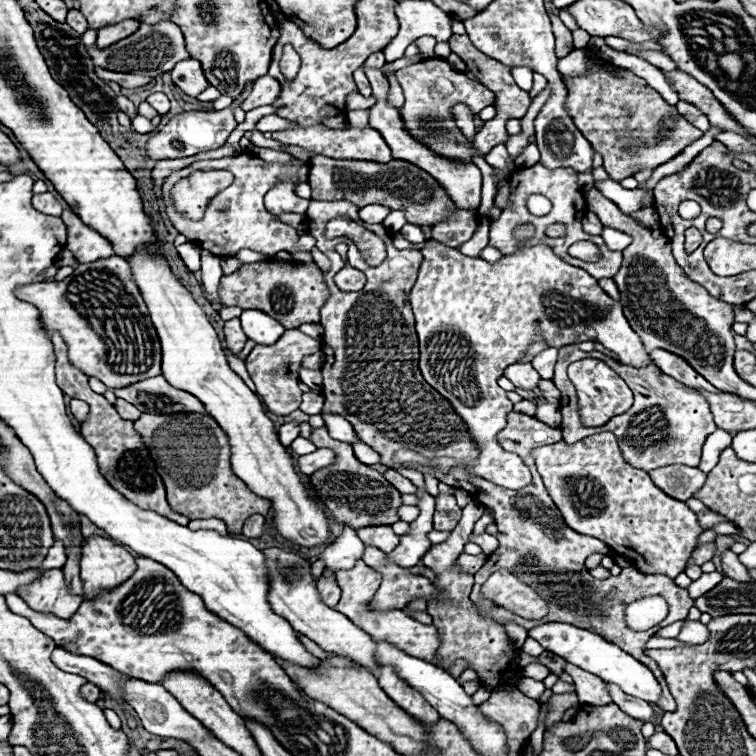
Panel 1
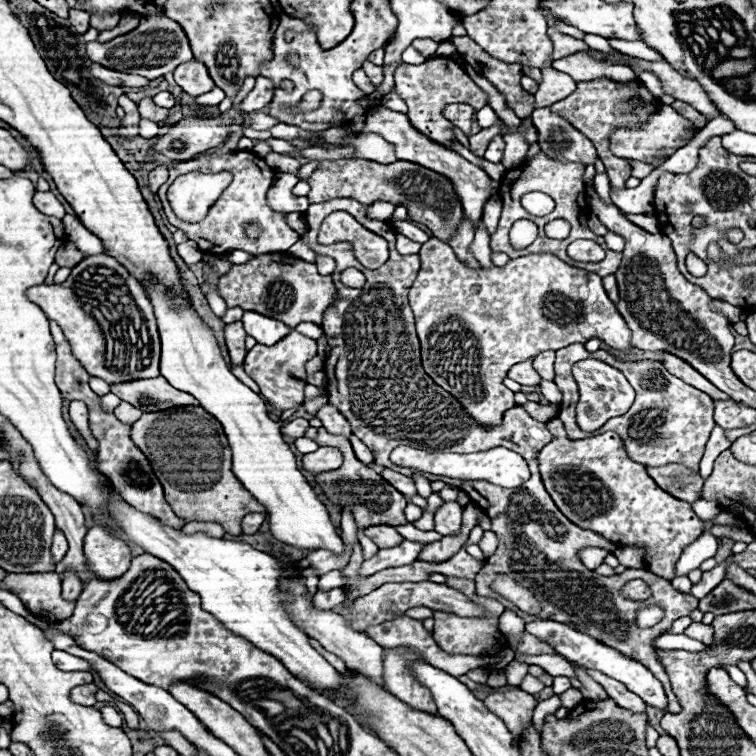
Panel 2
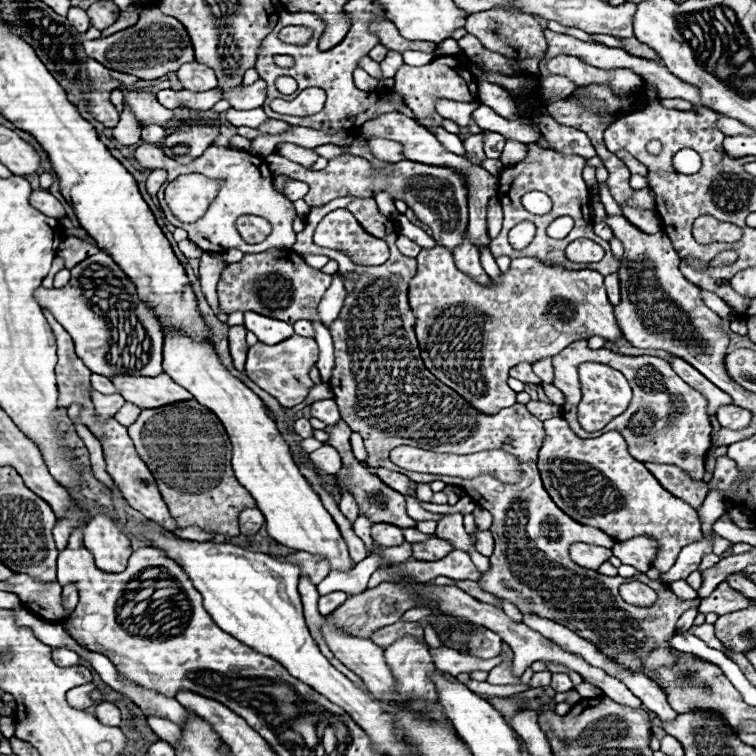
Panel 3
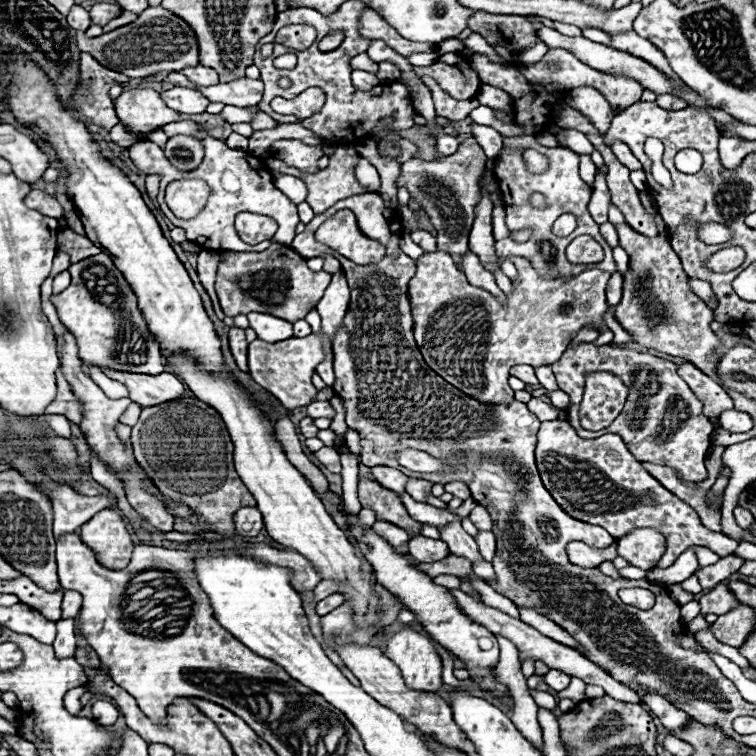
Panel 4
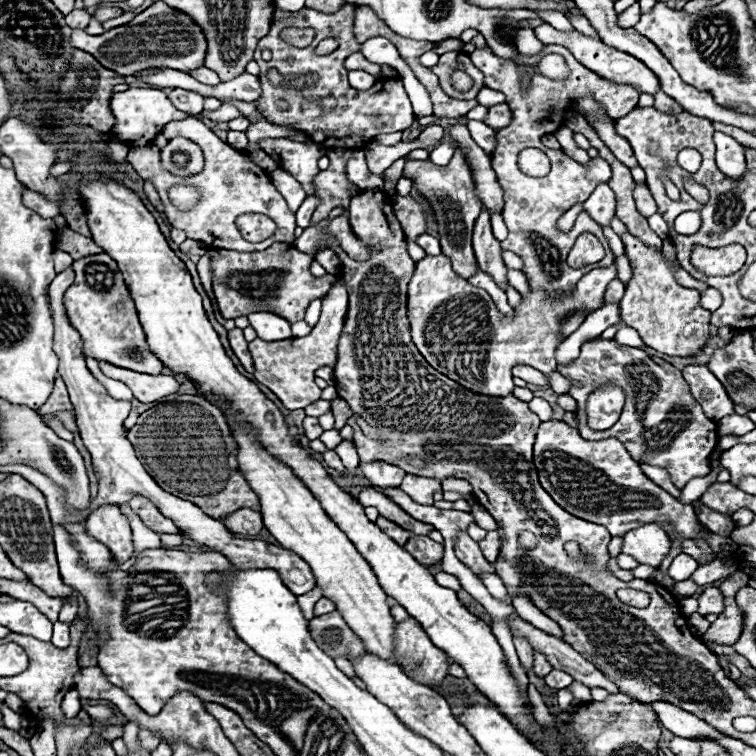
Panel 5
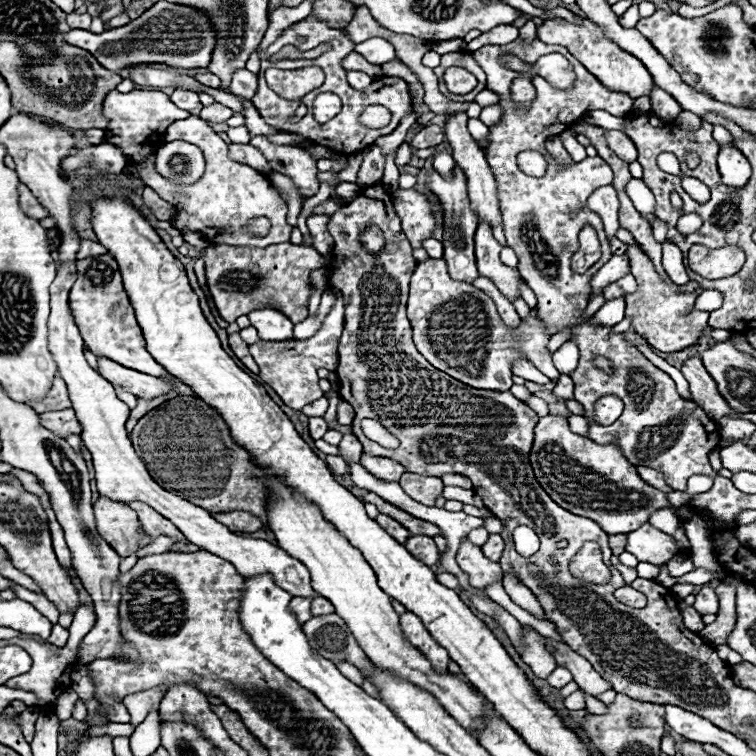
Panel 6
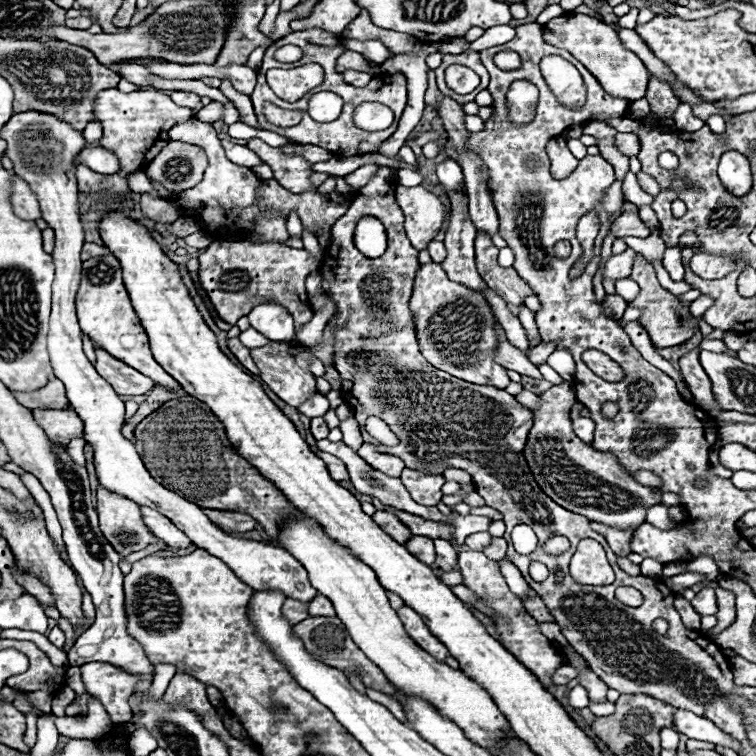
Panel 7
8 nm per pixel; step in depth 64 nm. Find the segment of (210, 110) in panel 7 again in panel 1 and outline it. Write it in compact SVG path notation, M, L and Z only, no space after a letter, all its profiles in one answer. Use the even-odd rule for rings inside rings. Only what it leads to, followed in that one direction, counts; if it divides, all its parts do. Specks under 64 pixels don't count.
M270 114L270 116L260 118L258 124L256 124L256 128L260 132L280 132L280 130L288 130L288 128L294 128L294 126L298 126L298 124L296 122L290 122L290 120L282 120L276 114Z

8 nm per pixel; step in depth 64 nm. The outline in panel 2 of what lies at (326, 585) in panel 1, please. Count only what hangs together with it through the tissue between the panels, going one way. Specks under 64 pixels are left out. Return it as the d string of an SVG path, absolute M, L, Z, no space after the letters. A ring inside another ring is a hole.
M332 588L332 590L316 590L314 594L314 606L320 610L334 610L340 606L344 600L344 590L342 588Z

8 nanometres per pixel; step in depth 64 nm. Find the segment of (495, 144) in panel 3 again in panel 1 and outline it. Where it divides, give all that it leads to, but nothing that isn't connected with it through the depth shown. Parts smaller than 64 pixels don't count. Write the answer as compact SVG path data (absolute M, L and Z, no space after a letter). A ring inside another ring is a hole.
M505 144L494 146L484 158L486 158L486 162L488 162L492 168L502 170L506 178L512 178L512 174L518 170L518 166L514 166L512 160L510 160Z

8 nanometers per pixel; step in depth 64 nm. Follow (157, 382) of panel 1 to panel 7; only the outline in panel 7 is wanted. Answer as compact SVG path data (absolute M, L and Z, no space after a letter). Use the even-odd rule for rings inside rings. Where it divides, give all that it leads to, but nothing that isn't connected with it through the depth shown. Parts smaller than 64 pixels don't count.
M96 348L96 370L100 376L104 376L104 380L112 384L118 394L124 396L142 396L156 388L152 378L136 372L134 368L128 368L124 362L112 358L100 348Z

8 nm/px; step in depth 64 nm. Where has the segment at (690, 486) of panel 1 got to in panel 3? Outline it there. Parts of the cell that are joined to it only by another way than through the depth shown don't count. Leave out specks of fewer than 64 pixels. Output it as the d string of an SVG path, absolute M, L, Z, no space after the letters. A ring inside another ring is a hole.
M646 464L646 468L652 472L652 476L656 476L656 480L660 480L662 488L668 488L668 492L672 492L676 498L692 504L694 508L698 508L706 494L708 494L708 484L702 480L694 480L690 478L682 468L672 466L672 464Z

